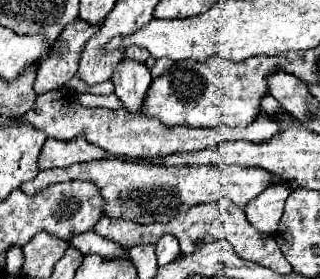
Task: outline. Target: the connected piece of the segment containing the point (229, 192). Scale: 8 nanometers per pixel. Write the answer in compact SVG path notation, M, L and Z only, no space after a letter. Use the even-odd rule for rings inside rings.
M103 158L103 160L95 160L95 162L73 164L69 168L43 170L43 172L39 172L39 176L35 180L21 184L21 190L27 192L29 196L35 196L41 188L47 188L49 184L69 182L69 180L87 180L99 188L101 198L105 200L103 216L133 220L137 224L153 224L153 222L163 224L163 222L173 220L173 216L187 212L191 206L211 204L211 202L219 202L223 198L235 202L239 208L245 208L245 204L249 200L257 198L269 186L283 186L290 190L296 188L294 184L283 182L275 176L269 176L269 172L263 172L261 168L249 168L249 166L167 168L167 166L143 164L137 160L119 160L119 158L105 160Z

